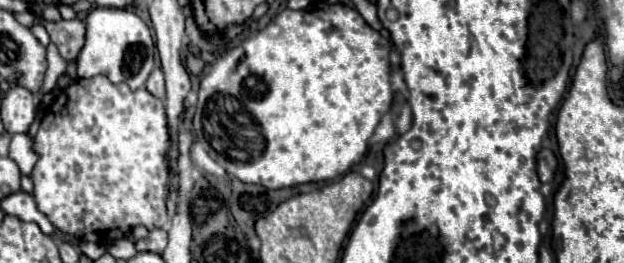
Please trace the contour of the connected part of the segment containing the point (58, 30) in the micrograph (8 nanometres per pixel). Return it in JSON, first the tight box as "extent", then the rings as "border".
{"extent":[45,20,85,62],"border":[[[71,20],[71,22],[47,22],[45,24],[51,42],[57,44],[61,56],[69,62],[75,60],[79,50],[85,44],[85,22],[83,20]]]}

